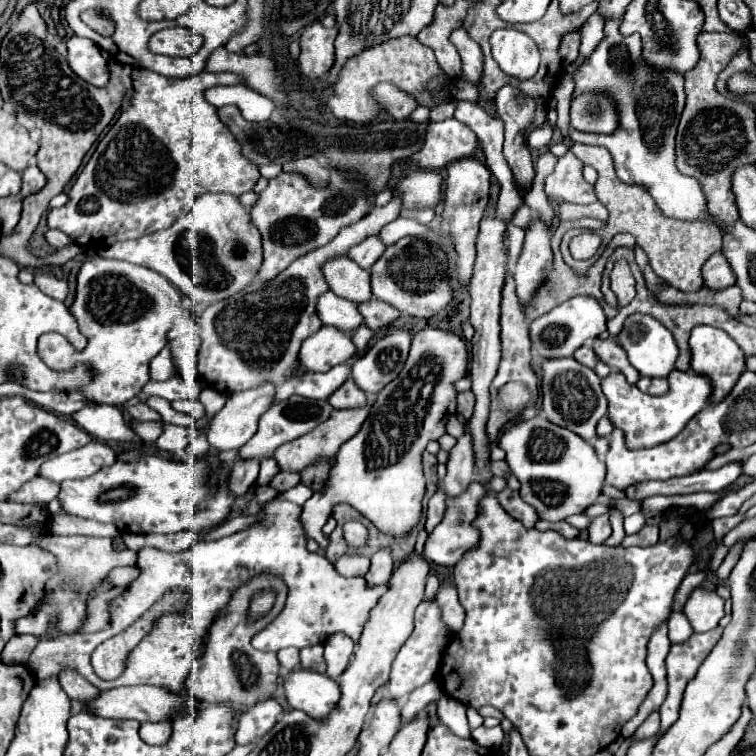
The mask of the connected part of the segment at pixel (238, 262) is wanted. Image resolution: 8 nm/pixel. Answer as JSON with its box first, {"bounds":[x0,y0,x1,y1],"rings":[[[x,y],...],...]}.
{"bounds":[99,194,263,306],"rings":[[[203,194],[195,198],[191,210],[171,228],[137,240],[117,242],[109,248],[101,248],[99,254],[159,272],[201,306],[239,292],[253,280],[263,262],[259,230],[251,224],[247,208],[231,194]]]}

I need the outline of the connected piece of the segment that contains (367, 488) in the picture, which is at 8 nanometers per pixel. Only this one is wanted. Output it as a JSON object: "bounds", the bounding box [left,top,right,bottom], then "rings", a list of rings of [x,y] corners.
{"bounds":[299,328,467,546],"rings":[[[423,328],[413,336],[405,368],[377,394],[361,432],[339,448],[337,462],[325,486],[303,504],[299,522],[307,538],[315,540],[319,546],[329,544],[321,528],[335,502],[357,508],[381,532],[391,536],[405,536],[419,522],[425,494],[421,454],[429,440],[437,440],[445,434],[447,414],[455,412],[457,402],[453,382],[465,374],[467,346],[459,336],[439,328]]]}

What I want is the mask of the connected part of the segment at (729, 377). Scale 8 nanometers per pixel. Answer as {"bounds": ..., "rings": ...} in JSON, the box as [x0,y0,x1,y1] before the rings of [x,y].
{"bounds":[689,326,745,402],"rings":[[[697,326],[697,330],[693,330],[690,334],[689,346],[691,350],[691,370],[699,372],[699,374],[705,374],[713,380],[711,402],[719,402],[733,388],[733,384],[737,382],[737,378],[745,370],[743,350],[735,344],[735,340],[729,334],[725,334],[725,330],[719,330],[719,328],[713,328],[713,326]]]}

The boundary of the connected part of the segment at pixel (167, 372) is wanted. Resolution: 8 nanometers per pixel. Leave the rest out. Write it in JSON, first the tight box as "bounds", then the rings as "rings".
{"bounds":[149,360,174,381],"rings":[[[152,360],[149,367],[151,379],[155,381],[169,379],[174,374],[174,370],[171,370],[163,360]]]}

